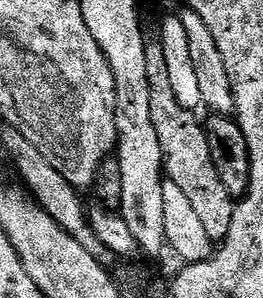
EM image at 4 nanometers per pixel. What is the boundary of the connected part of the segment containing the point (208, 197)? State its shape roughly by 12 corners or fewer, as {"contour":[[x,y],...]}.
{"contour":[[148,42],[150,120],[167,181],[223,243],[236,202],[218,180],[197,111],[182,108]]}

